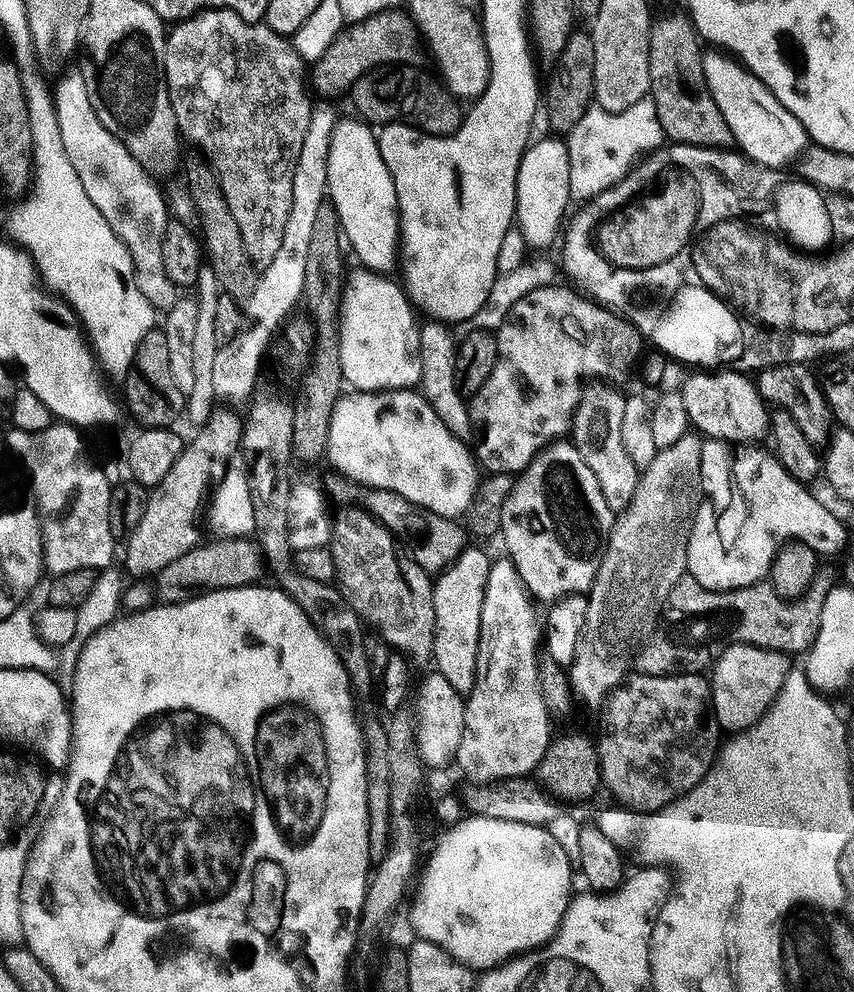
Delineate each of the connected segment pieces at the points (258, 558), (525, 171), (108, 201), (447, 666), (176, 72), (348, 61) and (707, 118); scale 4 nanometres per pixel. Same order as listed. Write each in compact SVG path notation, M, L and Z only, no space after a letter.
M224 537L213 539L214 542L201 544L188 555L178 558L177 562L172 562L166 570L155 577L157 600L161 605L180 604L191 599L190 590L193 592L224 591L230 588L251 587L261 583L267 573L267 565L261 548L255 541L244 537L242 539L226 539Z
M560 138L533 143L525 152L516 183L516 224L529 249L546 250L559 239L566 210L572 204L570 156L567 143Z
M83 75L66 77L60 85L55 85L54 93L63 145L86 188L86 194L129 251L133 259L133 277L143 297L153 305L157 313L168 313L182 299L182 292L176 281L168 277L164 261L164 240L168 237L170 227L170 206L165 196L163 198L160 194L160 188L156 185L159 183L133 158L130 150L126 150L126 146L122 146L122 142L114 138L114 134L110 134L102 122L98 122L98 114L94 114L94 106L90 106L90 94L84 85Z
M470 546L456 560L455 564L435 581L436 597L436 646L434 649L434 668L439 675L454 686L461 694L470 694L476 688L476 678L480 671L480 639L482 638L482 606L486 602L486 584L490 578L493 557L488 557L482 549Z
M209 8L206 12L198 12L191 16L189 20L179 21L176 28L167 33L168 41L164 51L164 73L168 83L168 93L170 102L174 106L176 122L180 127L180 135L185 141L188 140L196 148L204 148L202 154L205 161L210 162L211 168L220 183L222 194L229 203L230 213L234 214L234 219L238 222L241 230L242 242L252 258L271 257L274 251L274 236L272 240L272 228L279 229L284 226L290 217L291 202L294 198L294 176L295 167L298 166L299 155L302 153L303 142L310 128L313 111L313 101L308 101L309 87L306 85L306 62L296 53L296 45L289 37L274 34L274 30L268 28L267 23L251 24L246 22L238 14L234 14L225 8Z
M389 10L366 18L357 24L349 24L340 37L326 50L323 58L310 68L310 84L320 98L351 93L353 86L370 72L385 66L412 66L420 56L422 37L407 11Z
M672 12L661 20L659 17L652 21L649 50L650 82L652 83L650 97L658 108L658 119L662 124L664 135L672 144L693 144L696 148L728 150L734 144L731 130L726 124L726 119L723 118L722 111L711 97L706 74L703 73L705 45L700 39L699 32L696 31L696 25L692 23L691 15L681 12Z

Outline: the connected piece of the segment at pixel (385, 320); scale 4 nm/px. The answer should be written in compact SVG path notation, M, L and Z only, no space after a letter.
M364 268L357 269L358 272L352 273L347 277L342 297L341 297L341 316L340 316L340 336L341 336L341 366L345 383L355 391L359 392L384 392L384 391L409 391L420 386L422 378L422 356L421 356L421 334L420 322L416 320L416 310L411 300L408 299L407 291L396 281L389 283L388 279L375 274Z

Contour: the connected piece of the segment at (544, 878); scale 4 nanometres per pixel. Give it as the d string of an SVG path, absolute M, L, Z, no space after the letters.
M468 816L445 832L448 833L441 838L436 853L428 860L428 869L410 915L417 937L446 950L450 958L462 962L477 974L490 972L525 952L535 952L549 944L562 926L574 896L573 861L549 829Z

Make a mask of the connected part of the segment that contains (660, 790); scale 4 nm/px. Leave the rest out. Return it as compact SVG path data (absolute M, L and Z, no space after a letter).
M633 675L612 691L604 701L600 716L600 778L621 809L635 814L659 814L703 782L718 759L718 744L710 719L711 683L698 676Z

